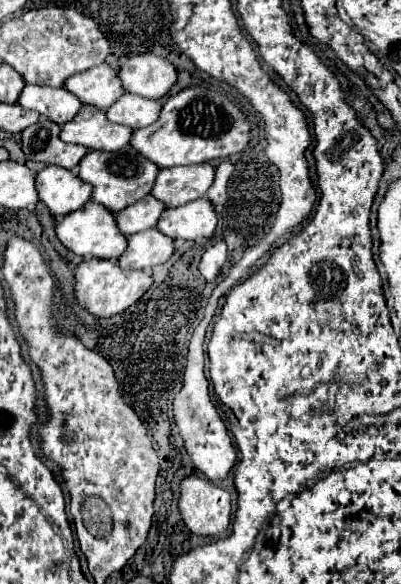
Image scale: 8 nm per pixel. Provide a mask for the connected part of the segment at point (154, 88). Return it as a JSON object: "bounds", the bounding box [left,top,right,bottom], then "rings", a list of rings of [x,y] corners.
{"bounds":[118,54,176,100],"rings":[[[154,54],[132,56],[118,72],[122,88],[130,94],[138,94],[150,100],[158,100],[168,94],[176,82],[176,68]]]}

